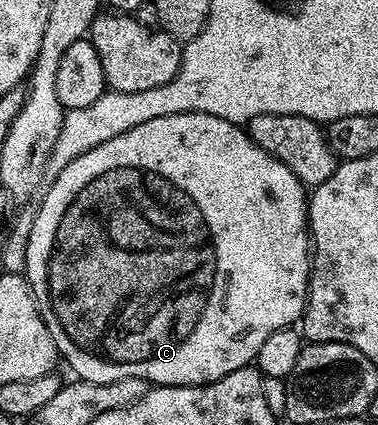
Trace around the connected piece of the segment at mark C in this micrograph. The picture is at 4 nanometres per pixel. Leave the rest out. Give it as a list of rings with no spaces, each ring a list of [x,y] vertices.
[[[179,113],[178,115],[162,115],[158,119],[150,119],[150,123],[141,123],[139,127],[134,127],[114,139],[110,143],[102,143],[86,155],[78,155],[74,163],[70,163],[64,170],[51,180],[48,194],[38,203],[36,218],[32,221],[30,229],[30,243],[26,243],[26,267],[23,276],[27,277],[28,285],[32,288],[32,294],[36,300],[36,306],[40,308],[42,319],[50,331],[50,339],[54,339],[56,352],[61,358],[68,360],[68,365],[73,369],[75,376],[82,381],[89,381],[97,385],[98,383],[114,383],[118,379],[130,379],[137,377],[143,381],[157,385],[208,385],[211,381],[222,379],[239,369],[247,369],[255,362],[258,355],[258,347],[274,335],[274,331],[295,326],[303,318],[304,306],[308,299],[308,275],[310,272],[310,230],[308,227],[308,198],[304,186],[278,159],[274,159],[262,147],[258,147],[252,142],[251,137],[241,126],[230,123],[226,119],[218,119],[218,115],[206,115],[205,113]]]

